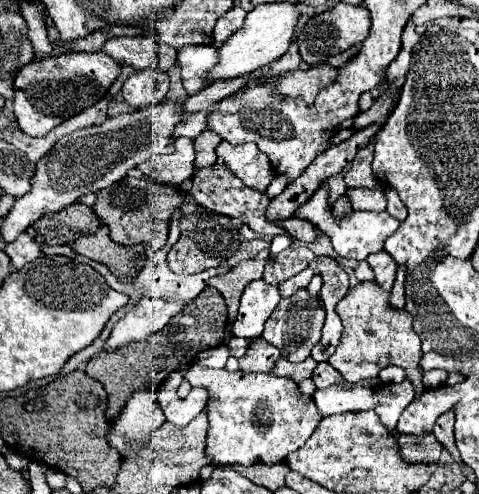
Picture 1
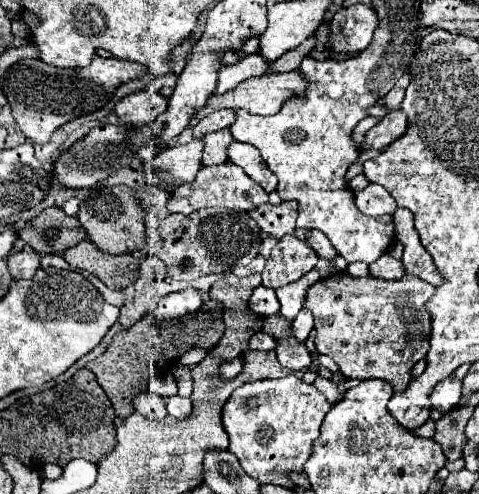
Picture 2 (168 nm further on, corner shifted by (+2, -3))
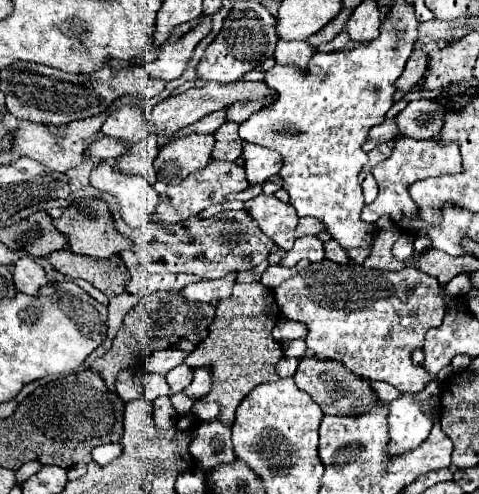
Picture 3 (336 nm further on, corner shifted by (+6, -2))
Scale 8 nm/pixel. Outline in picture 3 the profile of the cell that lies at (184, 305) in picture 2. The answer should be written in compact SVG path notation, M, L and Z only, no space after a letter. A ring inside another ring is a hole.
M227 274L219 280L201 280L195 284L189 284L181 290L181 294L191 302L217 302L221 298L231 296L231 288L237 280L237 274Z

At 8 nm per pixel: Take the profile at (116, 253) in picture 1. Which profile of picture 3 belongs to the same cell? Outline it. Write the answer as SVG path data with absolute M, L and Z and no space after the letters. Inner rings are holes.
M63 248L49 254L49 262L57 272L71 278L83 278L107 296L121 294L125 284L129 282L129 270L125 268L119 256L99 260L91 256L73 254L71 250Z

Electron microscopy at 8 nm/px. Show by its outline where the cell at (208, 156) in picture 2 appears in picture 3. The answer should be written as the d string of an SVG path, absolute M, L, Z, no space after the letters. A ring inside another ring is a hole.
M225 122L215 132L215 138L217 138L217 144L215 144L215 150L213 150L215 160L231 160L231 162L235 162L241 156L243 140L239 138L237 130L239 130L237 122Z

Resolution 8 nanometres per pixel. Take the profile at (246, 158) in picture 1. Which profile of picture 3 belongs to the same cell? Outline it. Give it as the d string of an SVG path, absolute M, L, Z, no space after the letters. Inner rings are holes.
M245 144L243 160L245 160L245 174L249 184L263 184L267 178L277 174L283 166L279 152L261 148L257 144Z

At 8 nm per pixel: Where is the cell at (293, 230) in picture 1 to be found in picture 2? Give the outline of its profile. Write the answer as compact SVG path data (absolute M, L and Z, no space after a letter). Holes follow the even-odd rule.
M311 229L307 231L307 245L319 255L319 257L325 257L325 259L333 259L337 255L337 251L333 249L333 245L325 239L325 235L317 229Z

